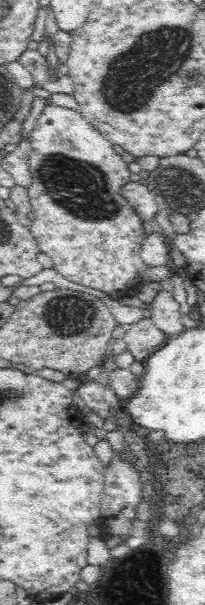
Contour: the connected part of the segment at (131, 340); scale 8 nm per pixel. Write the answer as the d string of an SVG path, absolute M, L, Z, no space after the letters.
M142 317L136 323L127 324L123 339L128 346L127 352L142 363L149 357L150 352L161 347L166 337L167 335L155 326L151 318Z

